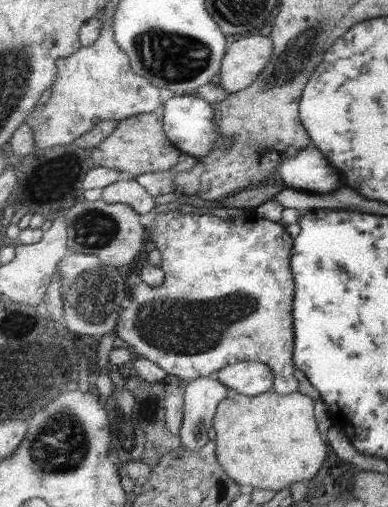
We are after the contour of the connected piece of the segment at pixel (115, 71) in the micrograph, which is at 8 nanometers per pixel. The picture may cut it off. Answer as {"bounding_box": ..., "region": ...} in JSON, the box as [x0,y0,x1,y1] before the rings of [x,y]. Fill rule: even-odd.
{"bounding_box":[28,18,162,150],"region":[[[106,18],[102,23],[100,36],[94,45],[80,46],[75,54],[58,60],[58,78],[55,80],[55,86],[52,87],[50,95],[42,106],[32,116],[28,116],[28,125],[34,131],[35,148],[44,150],[69,145],[75,142],[80,135],[92,130],[100,121],[108,121],[108,119],[120,121],[138,114],[152,114],[153,111],[162,108],[160,88],[150,80],[138,75],[131,67],[131,60],[127,52],[118,45],[118,41],[115,39],[113,21]]]}

